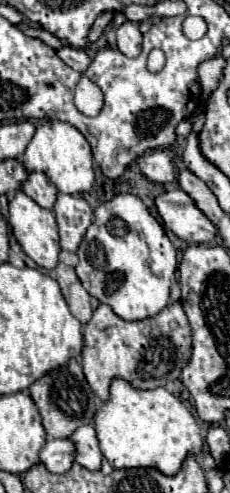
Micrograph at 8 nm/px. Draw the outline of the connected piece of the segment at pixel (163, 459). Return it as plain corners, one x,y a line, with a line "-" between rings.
114,378
110,398
100,404
94,418
100,450
112,468
158,468
176,474
188,454
202,452
202,436
190,410
166,388
138,390
124,378

